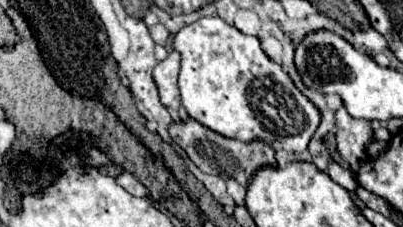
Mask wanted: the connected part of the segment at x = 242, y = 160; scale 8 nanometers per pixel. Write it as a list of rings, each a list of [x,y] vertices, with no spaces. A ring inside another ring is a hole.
[[[187,117],[183,121],[175,121],[169,125],[169,135],[171,139],[189,155],[189,159],[203,171],[203,173],[211,173],[211,175],[219,175],[223,179],[231,177],[235,181],[239,181],[241,185],[247,185],[251,179],[251,171],[255,171],[255,167],[261,165],[277,165],[275,163],[275,151],[265,143],[265,141],[239,141],[239,139],[229,139],[223,137],[219,133],[215,133],[209,127],[203,127],[201,123],[197,123],[195,119]]]

